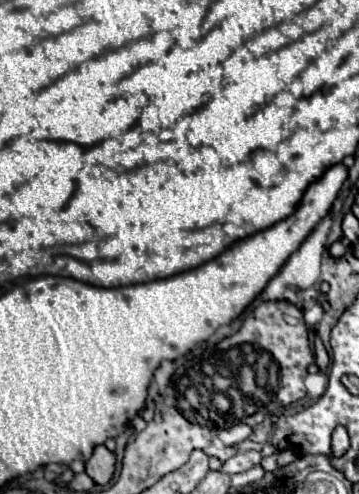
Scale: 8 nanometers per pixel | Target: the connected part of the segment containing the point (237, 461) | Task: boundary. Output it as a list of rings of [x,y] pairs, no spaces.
[[[246,451],[246,453],[238,453],[234,457],[230,457],[224,465],[222,465],[222,471],[224,473],[242,473],[242,471],[248,471],[252,469],[254,465],[260,465],[262,461],[262,455],[258,451]]]

